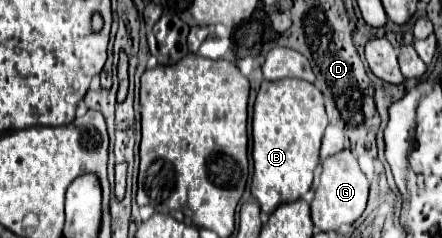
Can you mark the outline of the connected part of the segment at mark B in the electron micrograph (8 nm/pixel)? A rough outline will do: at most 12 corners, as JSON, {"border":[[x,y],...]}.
{"border":[[302,79],[262,81],[250,191],[264,213],[310,189],[326,125]]}

